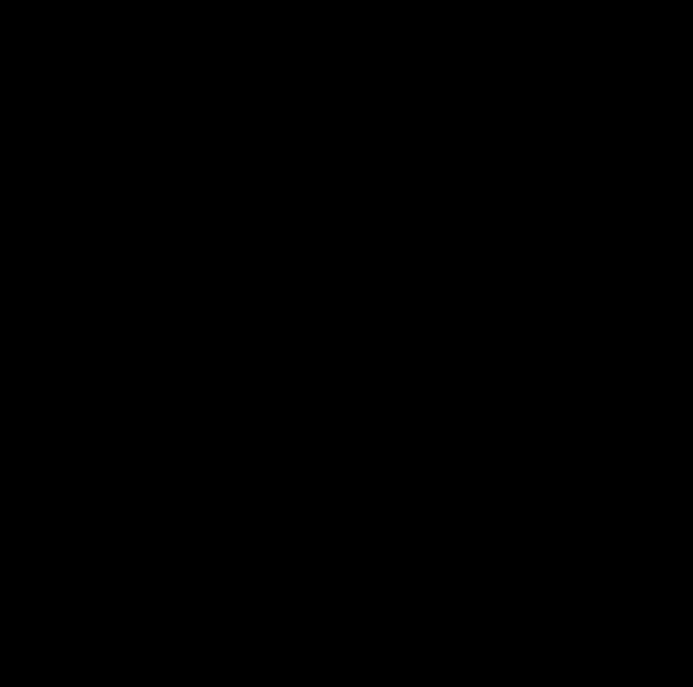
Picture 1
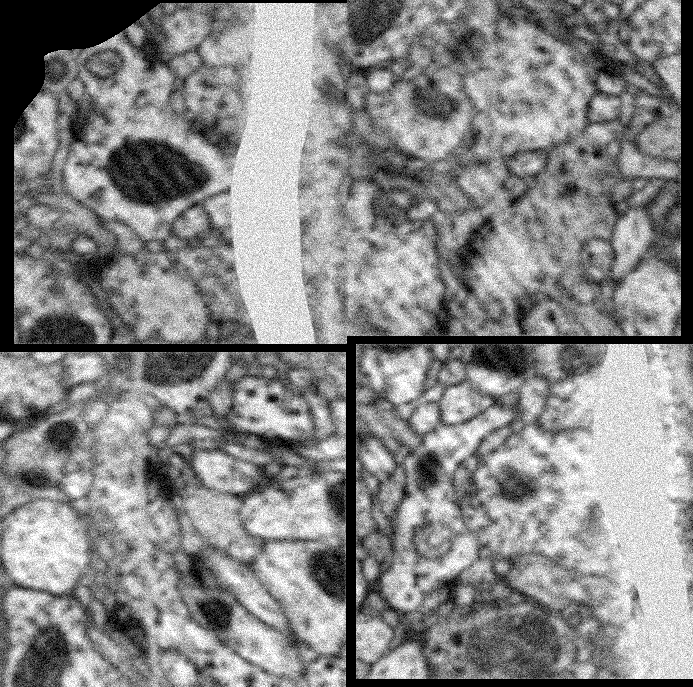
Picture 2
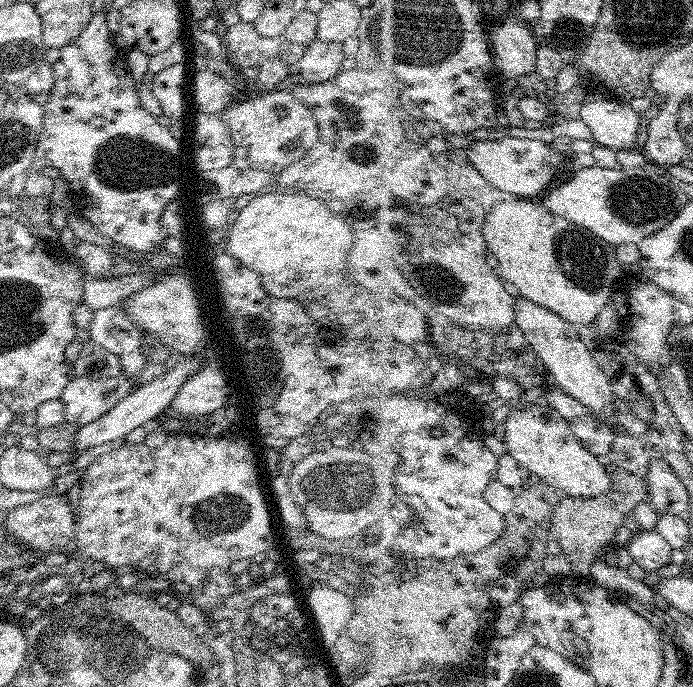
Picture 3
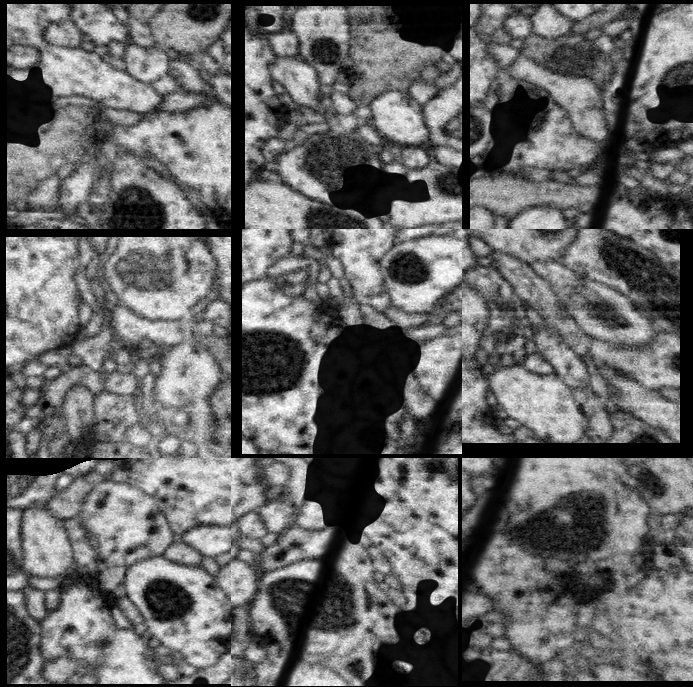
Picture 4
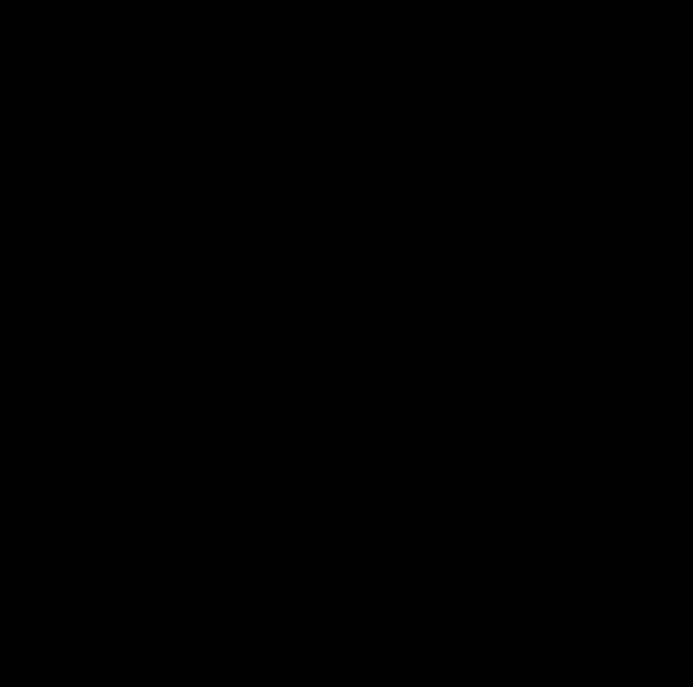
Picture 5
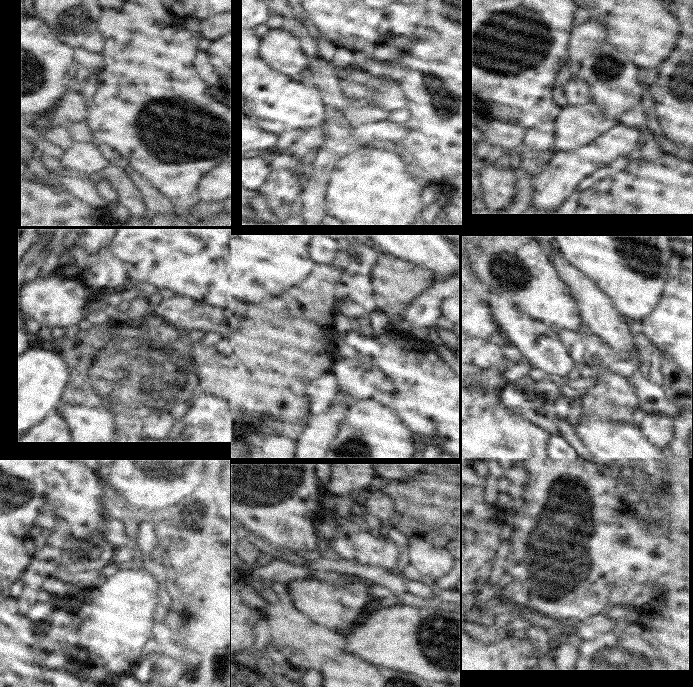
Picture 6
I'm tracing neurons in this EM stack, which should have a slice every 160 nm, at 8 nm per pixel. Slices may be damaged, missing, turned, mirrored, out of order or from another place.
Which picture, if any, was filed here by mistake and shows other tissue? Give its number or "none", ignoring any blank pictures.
none

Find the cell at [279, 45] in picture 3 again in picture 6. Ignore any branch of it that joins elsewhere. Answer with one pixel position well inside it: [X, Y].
[348, 21]

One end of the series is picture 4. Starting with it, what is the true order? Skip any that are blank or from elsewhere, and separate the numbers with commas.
4, 3, 6, 2

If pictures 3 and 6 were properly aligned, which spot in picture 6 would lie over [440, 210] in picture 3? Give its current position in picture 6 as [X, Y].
[270, 648]

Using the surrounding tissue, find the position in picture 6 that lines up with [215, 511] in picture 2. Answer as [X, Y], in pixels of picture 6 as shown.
[297, 634]

